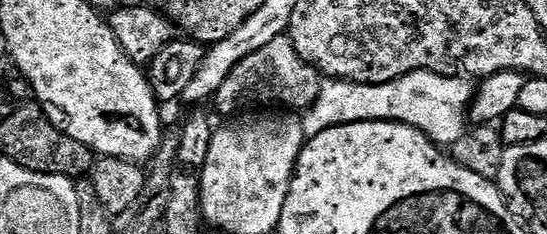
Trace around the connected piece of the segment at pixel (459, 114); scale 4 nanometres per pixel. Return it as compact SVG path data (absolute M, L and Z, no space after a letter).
M415 70L412 74L376 86L346 80L327 80L320 85L315 103L302 115L303 133L307 138L312 138L329 128L347 126L350 122L404 122L406 126L417 128L427 135L436 146L449 148L468 129L472 97L473 86L466 77L445 78L428 70Z

